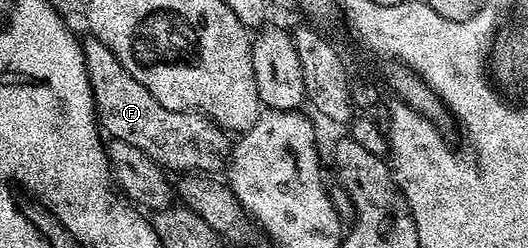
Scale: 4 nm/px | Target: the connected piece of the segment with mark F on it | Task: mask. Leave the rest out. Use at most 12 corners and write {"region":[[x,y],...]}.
{"region":[[81,42],[108,139],[168,172],[214,175],[228,131],[165,108],[101,44]]}

